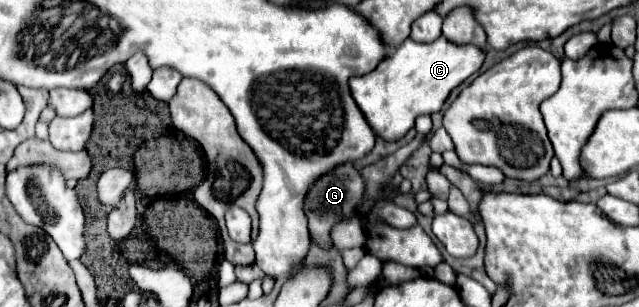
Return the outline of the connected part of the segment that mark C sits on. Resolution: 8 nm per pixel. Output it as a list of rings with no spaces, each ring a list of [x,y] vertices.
[[[444,35],[434,43],[416,43],[406,39],[374,71],[350,79],[352,97],[368,119],[370,127],[386,141],[402,139],[414,127],[418,115],[432,115],[442,109],[450,91],[462,85],[484,63],[486,51],[476,45],[454,45]]]

